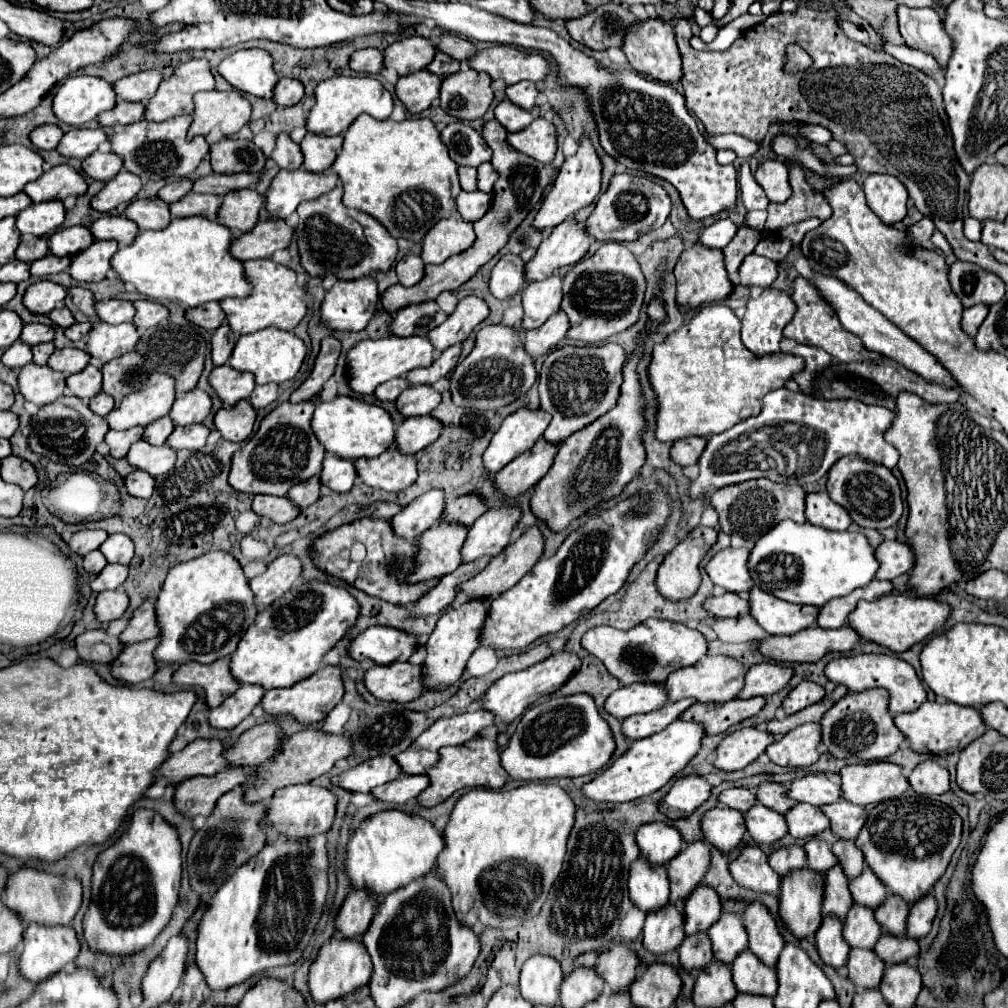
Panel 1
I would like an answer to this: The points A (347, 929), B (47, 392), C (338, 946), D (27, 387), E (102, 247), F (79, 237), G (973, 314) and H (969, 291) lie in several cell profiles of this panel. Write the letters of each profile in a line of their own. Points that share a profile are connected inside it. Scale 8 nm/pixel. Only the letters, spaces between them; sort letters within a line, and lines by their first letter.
A
B D
C
E
F
G
H

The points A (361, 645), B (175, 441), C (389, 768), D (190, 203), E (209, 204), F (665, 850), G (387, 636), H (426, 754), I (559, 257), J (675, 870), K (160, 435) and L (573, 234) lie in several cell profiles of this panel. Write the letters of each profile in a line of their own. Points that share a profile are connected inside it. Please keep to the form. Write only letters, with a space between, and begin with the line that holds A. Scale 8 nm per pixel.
A G
B
C
D E
F
H
I L
J
K

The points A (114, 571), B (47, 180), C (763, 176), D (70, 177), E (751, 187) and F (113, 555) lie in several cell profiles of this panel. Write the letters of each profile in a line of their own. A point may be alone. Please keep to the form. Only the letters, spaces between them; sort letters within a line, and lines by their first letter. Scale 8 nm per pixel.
A
B D
C
E
F

